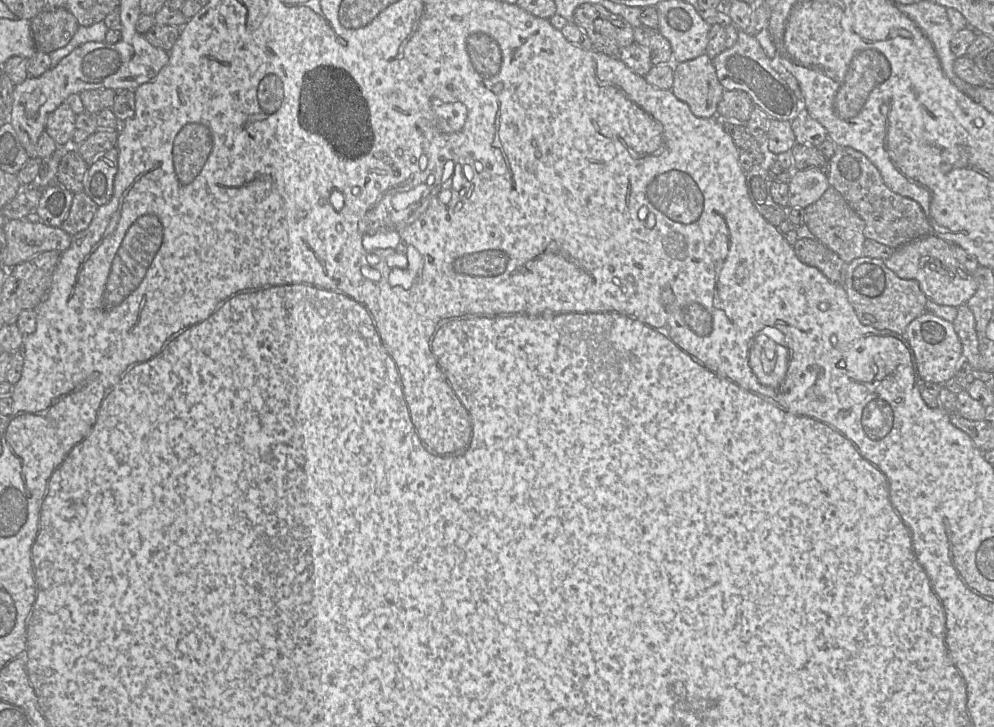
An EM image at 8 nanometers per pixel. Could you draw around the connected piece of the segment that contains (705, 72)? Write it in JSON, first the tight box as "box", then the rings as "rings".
{"box":[671,53,724,117],"rings":[[[705,53],[691,60],[672,64],[674,80],[671,91],[675,97],[685,102],[697,117],[715,117],[724,87],[717,78],[712,59]]]}

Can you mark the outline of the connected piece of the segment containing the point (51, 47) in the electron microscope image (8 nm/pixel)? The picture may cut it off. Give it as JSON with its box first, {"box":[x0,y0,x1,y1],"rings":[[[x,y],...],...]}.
{"box":[30,8,80,54],"rings":[[[65,8],[42,10],[30,20],[35,49],[50,54],[66,46],[80,27],[76,18]]]}

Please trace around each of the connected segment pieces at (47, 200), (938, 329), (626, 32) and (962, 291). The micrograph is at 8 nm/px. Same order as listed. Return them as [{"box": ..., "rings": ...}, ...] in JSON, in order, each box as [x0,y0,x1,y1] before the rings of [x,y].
[{"box":[36,184,74,227],"rings":[[[59,184],[42,189],[36,213],[47,226],[60,227],[69,214],[74,194]]]},{"box":[903,312,963,385],"rings":[[[924,312],[910,322],[903,336],[914,352],[921,381],[943,385],[955,376],[957,367],[963,360],[963,351],[960,339],[951,322]]]},{"box":[572,3,634,57],"rings":[[[583,3],[573,13],[572,22],[582,29],[594,50],[609,57],[617,57],[621,50],[634,43],[634,28],[621,16],[612,13],[600,4]]]},{"box":[883,234,977,308],"rings":[[[933,234],[915,239],[895,249],[883,262],[898,277],[916,280],[926,298],[939,305],[957,308],[966,304],[977,290],[973,275],[956,259],[953,246]]]}]

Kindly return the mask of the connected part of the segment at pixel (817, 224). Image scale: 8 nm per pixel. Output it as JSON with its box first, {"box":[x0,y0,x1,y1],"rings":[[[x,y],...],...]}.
{"box":[805,187,864,264],"rings":[[[833,187],[805,209],[805,224],[813,237],[835,252],[846,264],[863,256],[864,221]]]}

